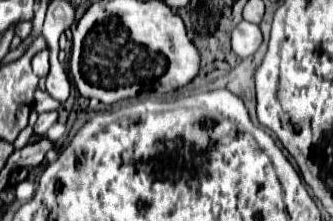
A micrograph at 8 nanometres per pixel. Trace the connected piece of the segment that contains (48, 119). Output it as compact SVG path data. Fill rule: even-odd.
M44 112L44 114L40 114L36 124L34 124L34 134L44 136L46 130L56 122L56 118L58 118L58 112Z

